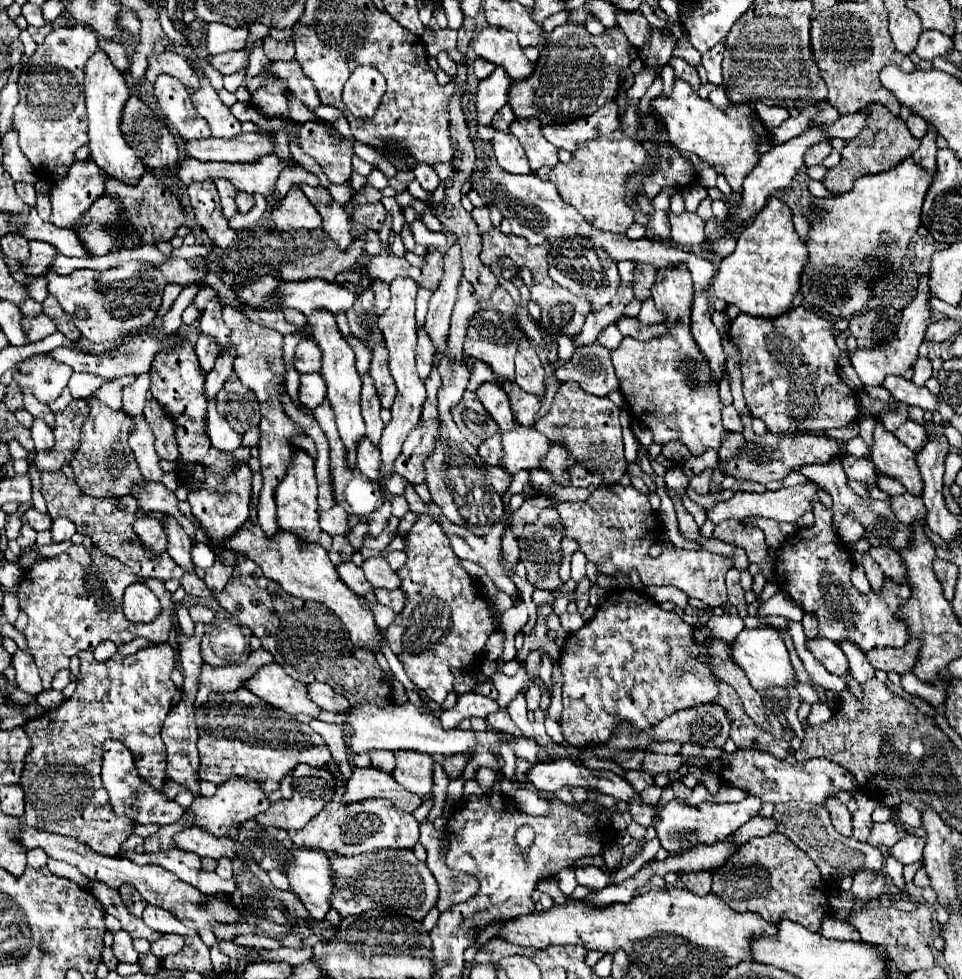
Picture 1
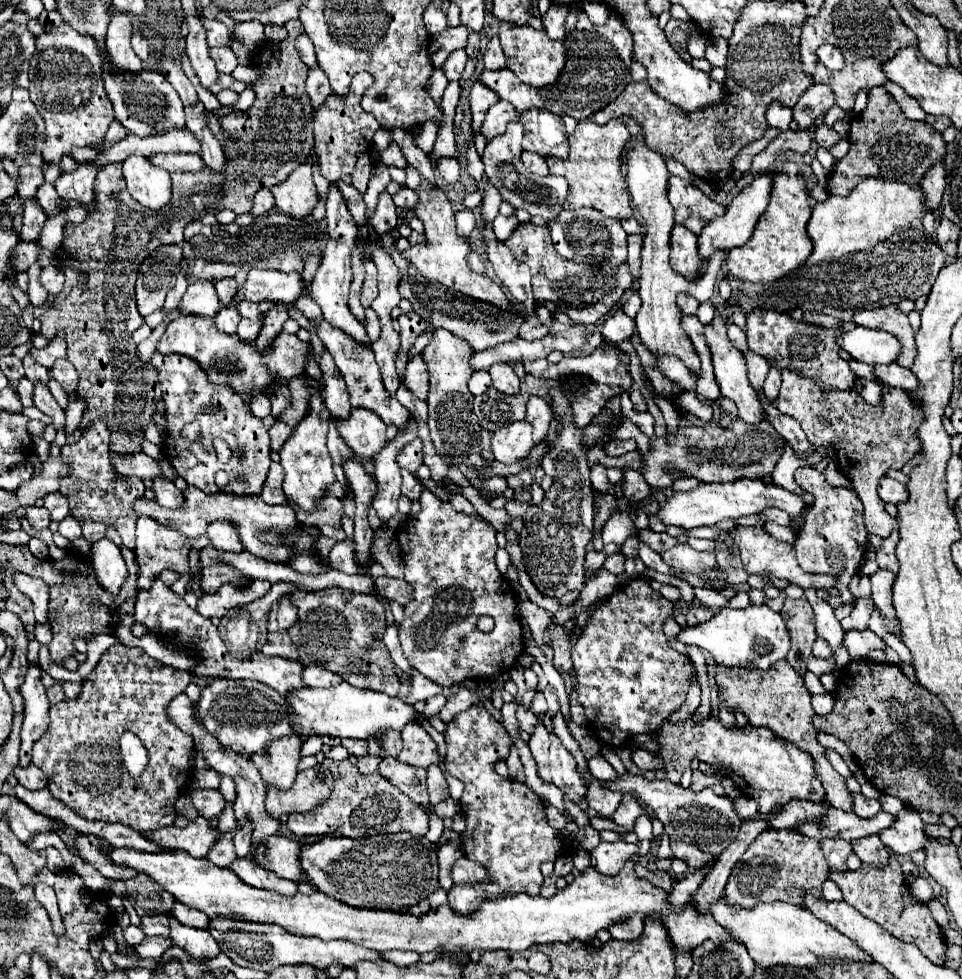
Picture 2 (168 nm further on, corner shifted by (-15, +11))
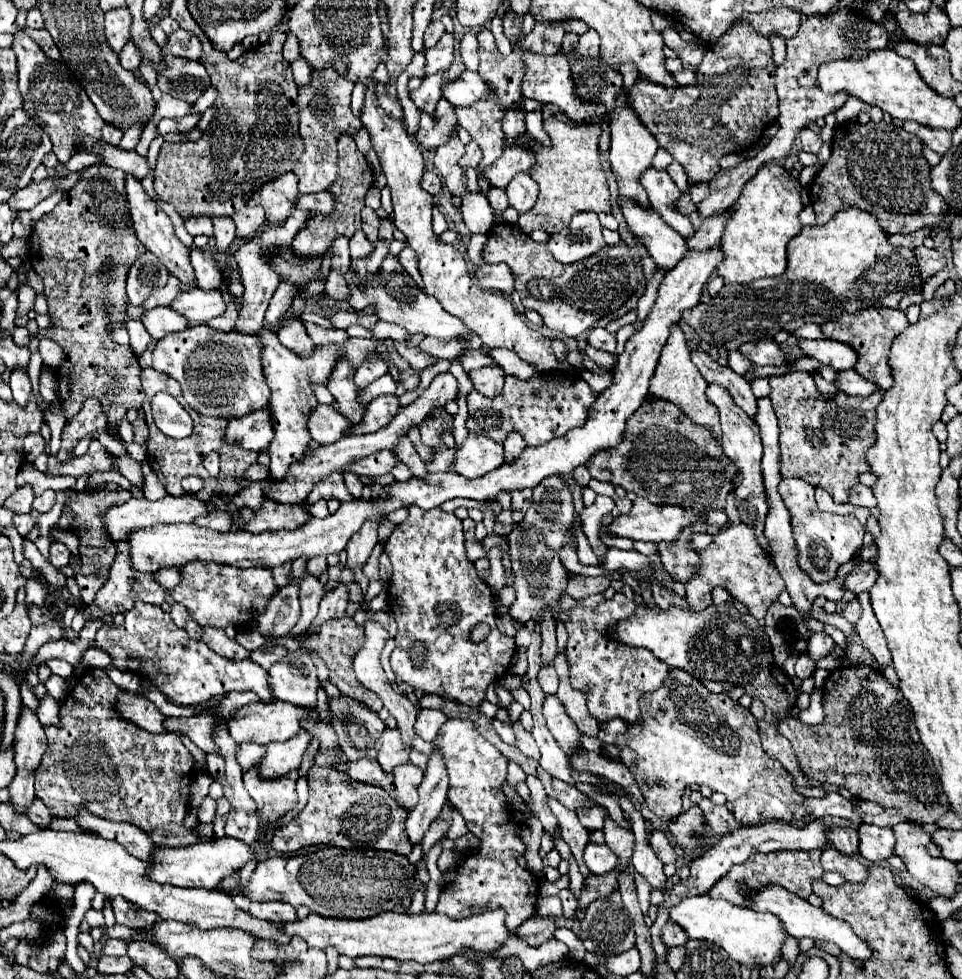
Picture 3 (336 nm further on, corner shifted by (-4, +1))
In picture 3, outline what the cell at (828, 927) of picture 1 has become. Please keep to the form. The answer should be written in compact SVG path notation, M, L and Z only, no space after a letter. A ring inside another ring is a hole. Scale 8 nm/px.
M765 886L761 892L753 892L751 894L753 904L749 906L751 910L757 912L771 912L773 916L779 918L779 922L783 924L783 930L787 930L789 936L801 940L801 938L811 938L811 940L825 940L825 942L835 942L845 954L849 954L851 958L857 960L869 960L871 958L871 948L853 934L851 926L847 922L841 922L829 914L825 914L821 908L811 906L807 900L791 894L789 890L781 888L781 886Z

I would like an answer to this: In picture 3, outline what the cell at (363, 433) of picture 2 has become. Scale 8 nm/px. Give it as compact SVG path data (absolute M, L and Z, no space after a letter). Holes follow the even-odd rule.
M317 404L313 408L313 414L309 414L309 434L319 444L333 444L341 436L345 436L345 430L351 426L347 418L343 418L335 408Z

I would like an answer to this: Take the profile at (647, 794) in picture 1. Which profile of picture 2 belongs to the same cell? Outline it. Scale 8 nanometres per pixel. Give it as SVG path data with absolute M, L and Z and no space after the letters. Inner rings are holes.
M704 720L694 724L686 722L664 722L660 730L654 734L660 742L660 756L666 760L666 768L658 770L658 778L666 778L674 784L680 782L682 772L690 766L690 760L696 756L702 762L712 764L722 776L734 780L734 784L742 790L744 796L754 798L760 804L760 812L768 814L774 804L786 804L792 798L808 798L808 800L824 800L824 786L816 776L812 756L796 748L796 744L780 740L776 734L768 732L768 728L732 728L726 730L718 720Z

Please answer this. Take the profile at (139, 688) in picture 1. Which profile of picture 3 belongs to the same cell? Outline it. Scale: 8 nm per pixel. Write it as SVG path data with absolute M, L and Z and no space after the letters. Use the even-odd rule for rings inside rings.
M91 668L73 686L69 696L61 702L61 726L45 728L49 746L35 772L35 794L57 818L71 818L83 804L89 812L113 820L139 826L157 844L163 846L189 846L199 842L195 830L183 826L183 818L189 808L189 782L193 774L193 758L183 746L179 736L151 734L133 722L121 720L115 714L115 698L121 690L109 680L103 668Z

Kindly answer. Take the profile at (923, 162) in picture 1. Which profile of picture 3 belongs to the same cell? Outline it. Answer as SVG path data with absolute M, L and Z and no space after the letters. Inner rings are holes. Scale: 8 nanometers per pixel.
M921 228L921 230L917 230L917 232L903 234L903 236L899 236L899 238L889 238L889 242L891 242L893 246L905 246L905 248L915 250L917 246L921 246L921 244L923 244L923 238L927 236L927 232L929 232L929 230L931 230L931 228Z

